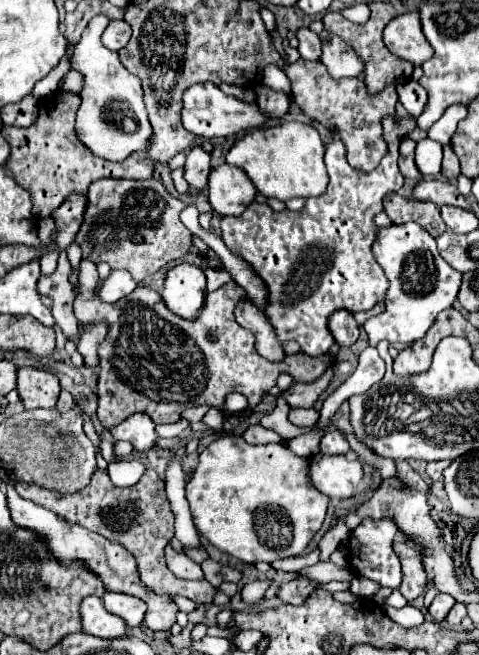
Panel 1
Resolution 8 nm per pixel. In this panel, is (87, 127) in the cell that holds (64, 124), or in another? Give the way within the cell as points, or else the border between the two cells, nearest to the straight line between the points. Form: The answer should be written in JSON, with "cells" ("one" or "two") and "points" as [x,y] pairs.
{"cells":"two","points":[[79,95],[81,104],[77,111],[75,129],[77,137],[84,146],[87,146],[96,156],[114,162],[121,162],[133,153],[147,153]]}

